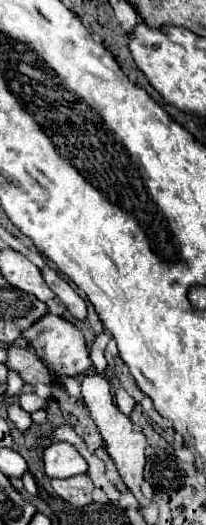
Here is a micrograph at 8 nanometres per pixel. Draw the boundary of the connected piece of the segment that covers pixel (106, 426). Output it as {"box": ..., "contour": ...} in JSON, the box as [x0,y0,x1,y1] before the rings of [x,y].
{"box":[82,375,150,507],"contour":[[[86,375],[84,381],[82,381],[82,397],[86,401],[86,407],[92,415],[92,419],[96,421],[98,425],[98,431],[104,439],[104,445],[106,445],[106,451],[110,455],[110,459],[114,461],[116,469],[118,469],[118,475],[120,479],[124,481],[124,485],[132,491],[132,495],[138,499],[140,507],[146,507],[150,505],[150,501],[142,495],[140,491],[140,485],[142,485],[142,473],[144,473],[144,463],[146,463],[146,457],[144,457],[144,447],[146,447],[146,437],[134,429],[132,421],[122,415],[118,411],[118,407],[114,405],[112,401],[112,391],[110,391],[110,383],[106,377],[102,375]]]}

